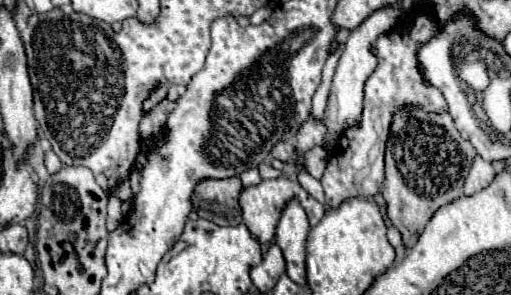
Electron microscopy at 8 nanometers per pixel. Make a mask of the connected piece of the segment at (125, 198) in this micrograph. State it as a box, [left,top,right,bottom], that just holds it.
[111,178,133,202]

